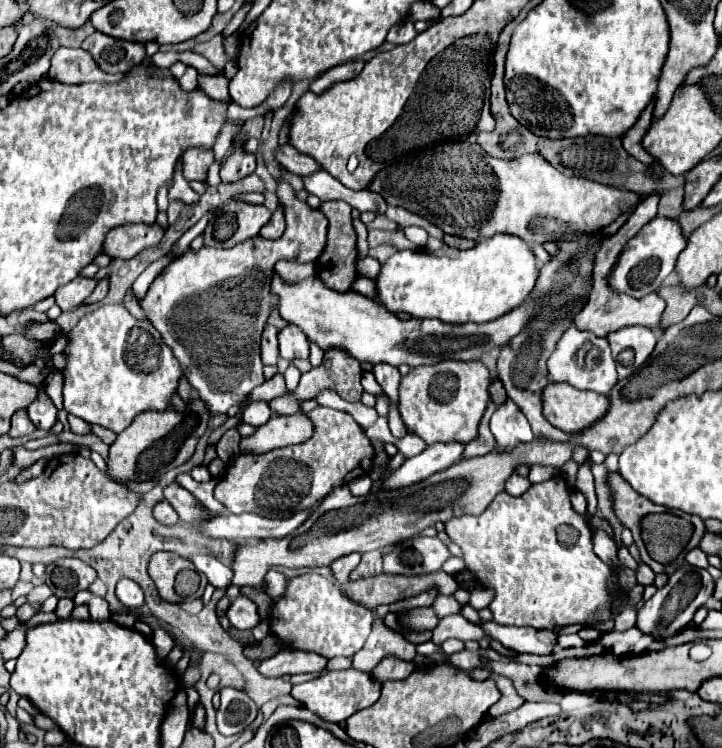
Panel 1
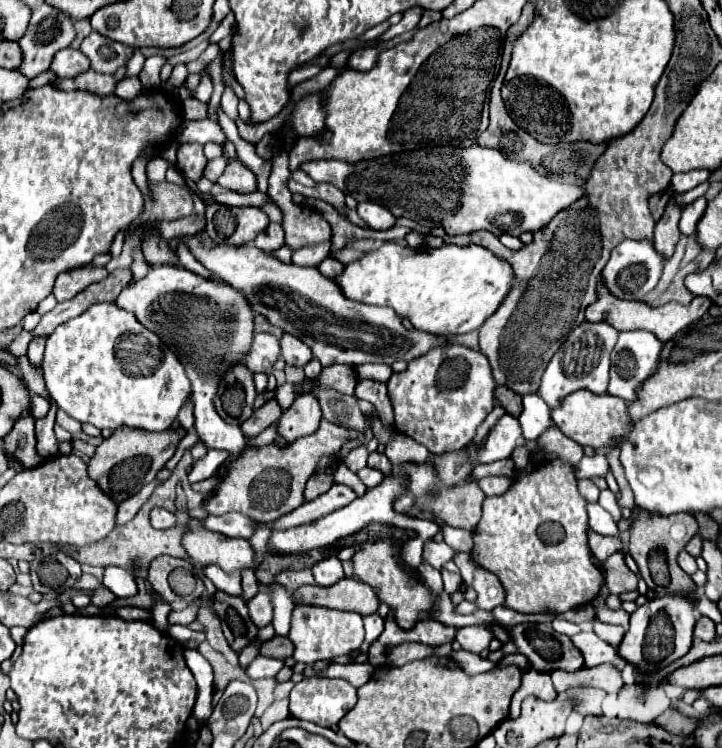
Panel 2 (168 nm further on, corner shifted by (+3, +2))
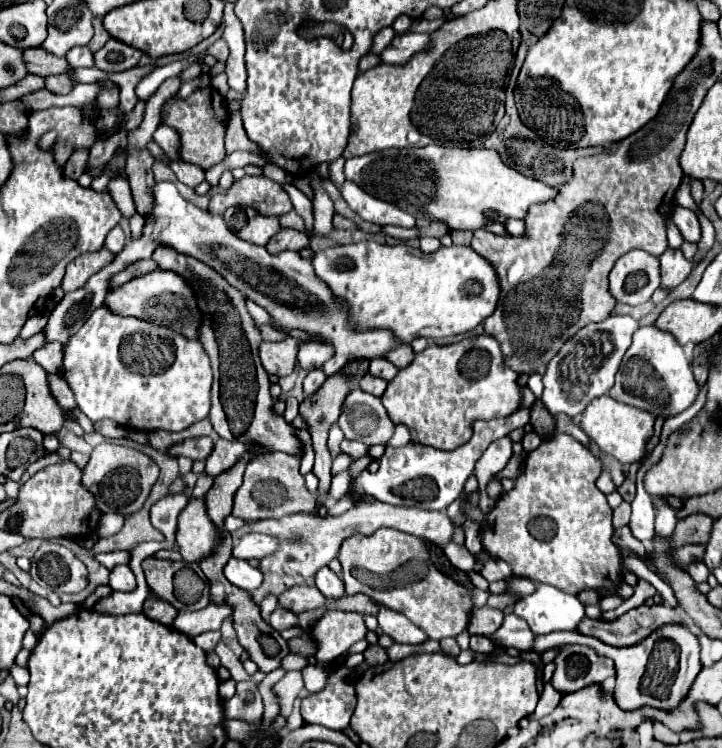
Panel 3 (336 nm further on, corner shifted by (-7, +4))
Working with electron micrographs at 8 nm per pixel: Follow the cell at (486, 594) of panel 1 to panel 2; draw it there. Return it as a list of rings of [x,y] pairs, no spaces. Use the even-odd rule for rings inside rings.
[[[476,567],[476,571],[474,571],[474,585],[472,587],[478,593],[476,605],[484,611],[492,611],[494,607],[502,605],[506,599],[502,583],[494,575],[490,575],[488,571],[484,571],[480,567]]]

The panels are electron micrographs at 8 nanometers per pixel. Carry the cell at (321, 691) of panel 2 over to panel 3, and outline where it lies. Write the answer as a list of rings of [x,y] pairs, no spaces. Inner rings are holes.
[[[338,679],[328,681],[318,693],[308,693],[302,699],[302,717],[306,723],[316,723],[328,729],[344,731],[356,707],[354,685]]]

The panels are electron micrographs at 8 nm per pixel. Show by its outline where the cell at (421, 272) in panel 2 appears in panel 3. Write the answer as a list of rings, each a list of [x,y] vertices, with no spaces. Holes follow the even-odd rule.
[[[362,241],[352,245],[330,247],[312,257],[316,275],[328,283],[332,293],[350,305],[350,319],[358,329],[392,329],[398,339],[410,343],[414,337],[452,337],[476,329],[486,317],[496,311],[500,297],[500,279],[492,263],[478,255],[472,247],[440,247],[426,255],[420,249],[400,245],[380,245]]]

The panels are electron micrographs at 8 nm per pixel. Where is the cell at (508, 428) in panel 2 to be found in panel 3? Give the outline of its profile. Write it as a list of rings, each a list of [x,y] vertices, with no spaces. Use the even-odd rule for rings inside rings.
[[[508,435],[498,439],[498,441],[494,441],[484,451],[484,455],[480,457],[480,461],[476,463],[476,469],[474,469],[474,473],[476,473],[478,481],[480,481],[480,489],[486,487],[486,483],[490,481],[490,475],[500,473],[508,465],[512,455],[514,455],[512,453],[512,439]]]

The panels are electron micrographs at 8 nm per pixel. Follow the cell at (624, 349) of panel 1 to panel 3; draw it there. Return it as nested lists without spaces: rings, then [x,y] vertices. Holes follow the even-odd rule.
[[[640,327],[632,345],[626,351],[620,369],[616,373],[616,383],[610,391],[610,397],[616,401],[628,403],[632,407],[650,411],[652,415],[676,415],[690,407],[698,395],[698,385],[692,375],[692,363],[686,357],[684,349],[672,335],[656,327]]]

